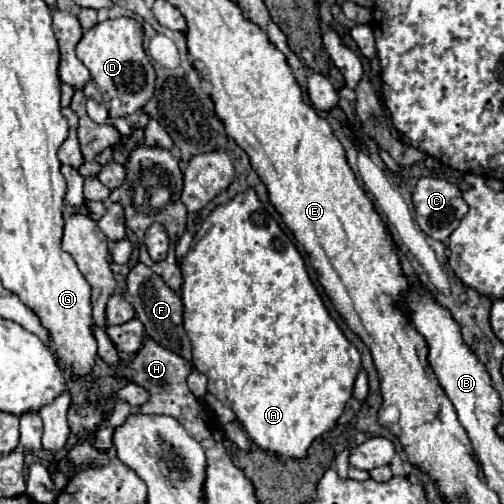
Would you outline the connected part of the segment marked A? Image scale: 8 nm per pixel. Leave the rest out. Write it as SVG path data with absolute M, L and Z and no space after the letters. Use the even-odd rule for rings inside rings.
M248 189L244 193L238 193L234 199L230 199L226 205L218 205L202 223L198 233L194 235L194 243L190 251L184 255L180 263L182 271L182 301L184 301L184 329L192 343L192 363L194 367L208 377L208 392L213 394L221 402L232 407L238 421L242 423L244 431L250 435L250 439L262 447L264 451L286 455L286 457L304 457L310 443L320 437L324 431L328 431L336 419L342 415L346 401L352 397L354 379L360 371L360 353L358 349L346 339L340 331L338 323L330 317L328 309L322 303L322 297L318 295L316 287L312 285L304 259L290 241L290 237L278 227L274 217L264 209L264 205L258 201L256 191Z

